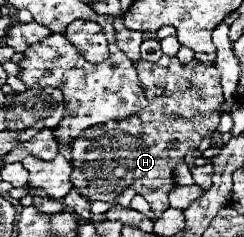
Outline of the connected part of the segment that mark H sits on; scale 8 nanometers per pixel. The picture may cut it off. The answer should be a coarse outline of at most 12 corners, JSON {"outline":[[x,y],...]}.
{"outline":[[135,69],[149,105],[71,145],[89,201],[133,187],[161,217],[175,165],[219,125],[221,73]]}

